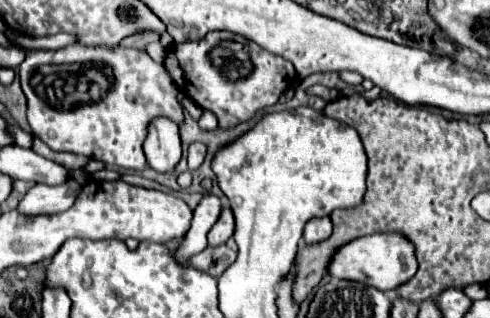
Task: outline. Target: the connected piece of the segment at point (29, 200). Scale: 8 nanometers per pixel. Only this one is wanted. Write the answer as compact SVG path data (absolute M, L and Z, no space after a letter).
M67 180L65 184L59 184L59 186L35 184L25 194L17 210L29 216L65 212L67 208L73 206L73 202L77 200L77 194L81 194L81 186L83 184L79 184L77 180Z

